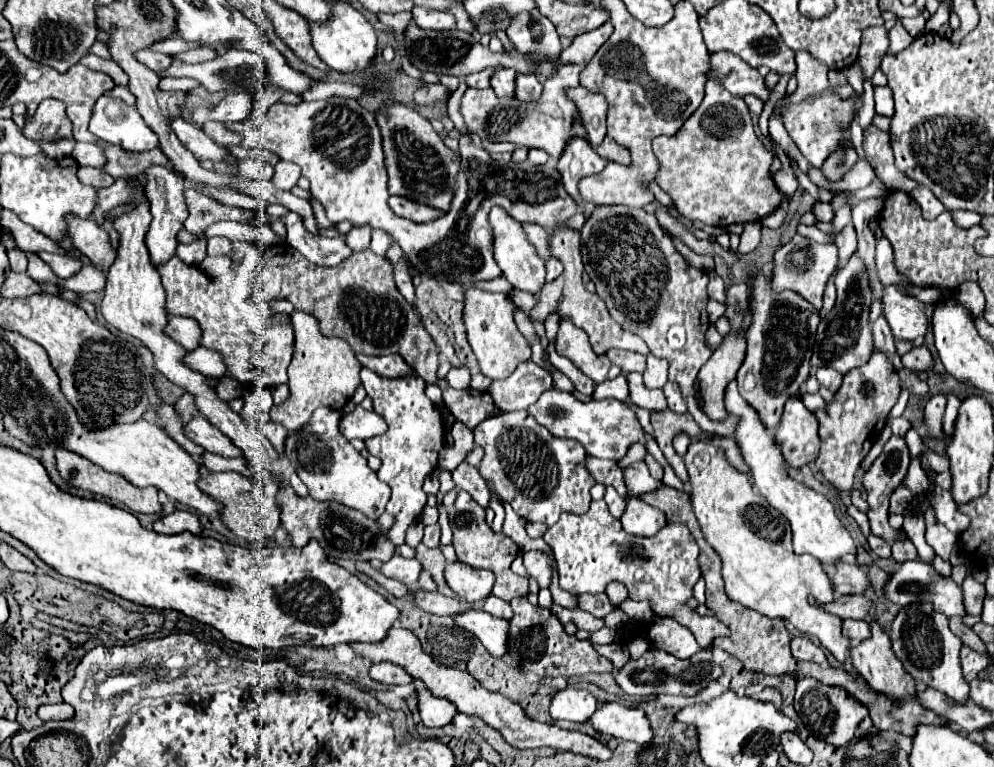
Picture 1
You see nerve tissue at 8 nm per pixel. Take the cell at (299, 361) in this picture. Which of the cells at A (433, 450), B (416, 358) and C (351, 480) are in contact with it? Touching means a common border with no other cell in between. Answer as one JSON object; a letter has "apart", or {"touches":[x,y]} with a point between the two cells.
{"A":{"touches":[359,375]},"B":{"touches":[323,333]},"C":{"touches":[313,413]}}

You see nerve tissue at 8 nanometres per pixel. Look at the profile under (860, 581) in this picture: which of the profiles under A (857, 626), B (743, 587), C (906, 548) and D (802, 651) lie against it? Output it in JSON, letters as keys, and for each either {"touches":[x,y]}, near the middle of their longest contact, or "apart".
{"A":"apart","B":{"touches":[832,586]},"C":"apart","D":"apart"}

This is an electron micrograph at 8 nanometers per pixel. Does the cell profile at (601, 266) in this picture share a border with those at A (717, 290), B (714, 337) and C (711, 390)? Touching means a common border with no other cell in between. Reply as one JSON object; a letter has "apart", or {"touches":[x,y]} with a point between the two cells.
{"A":{"touches":[707,284]},"B":{"touches":[705,341]},"C":{"touches":[698,395]}}

